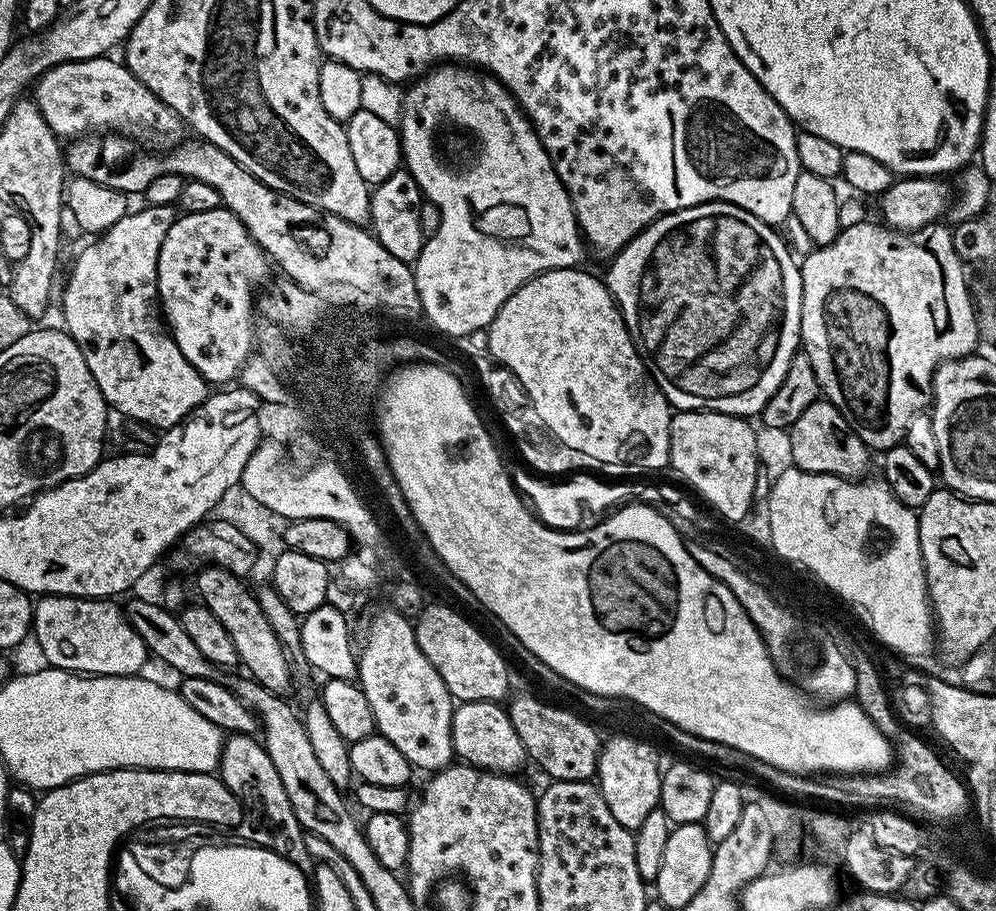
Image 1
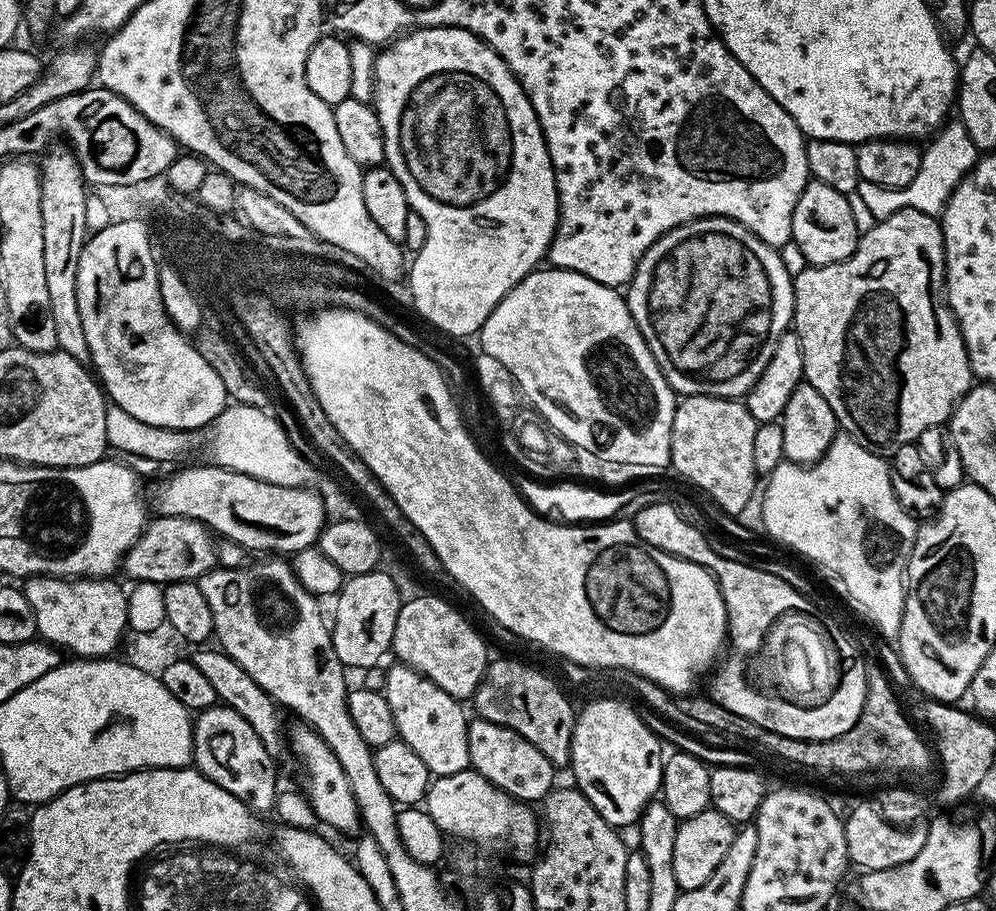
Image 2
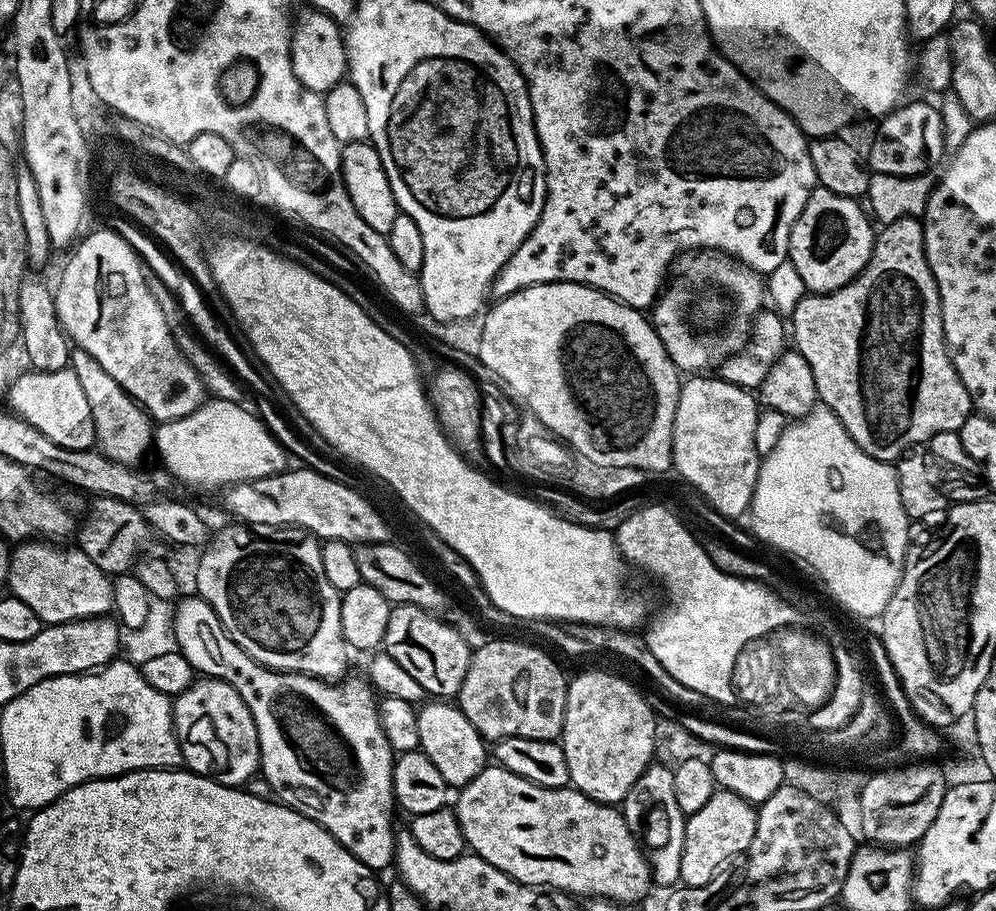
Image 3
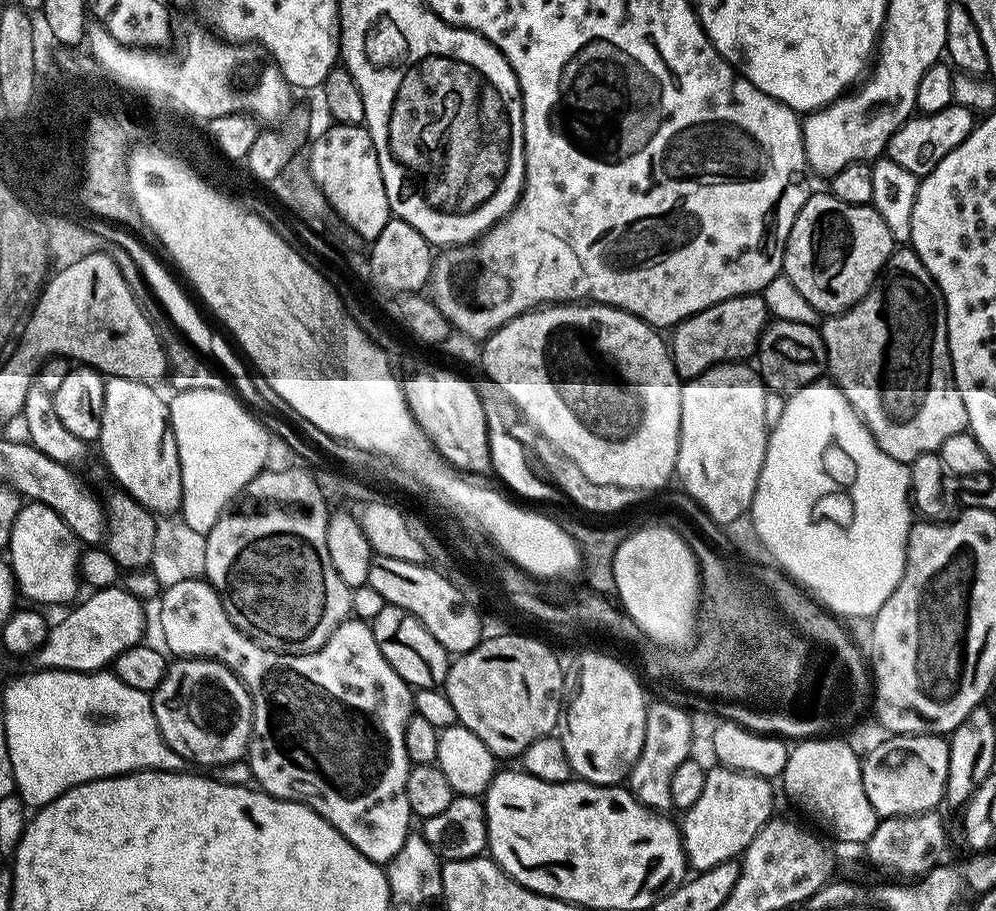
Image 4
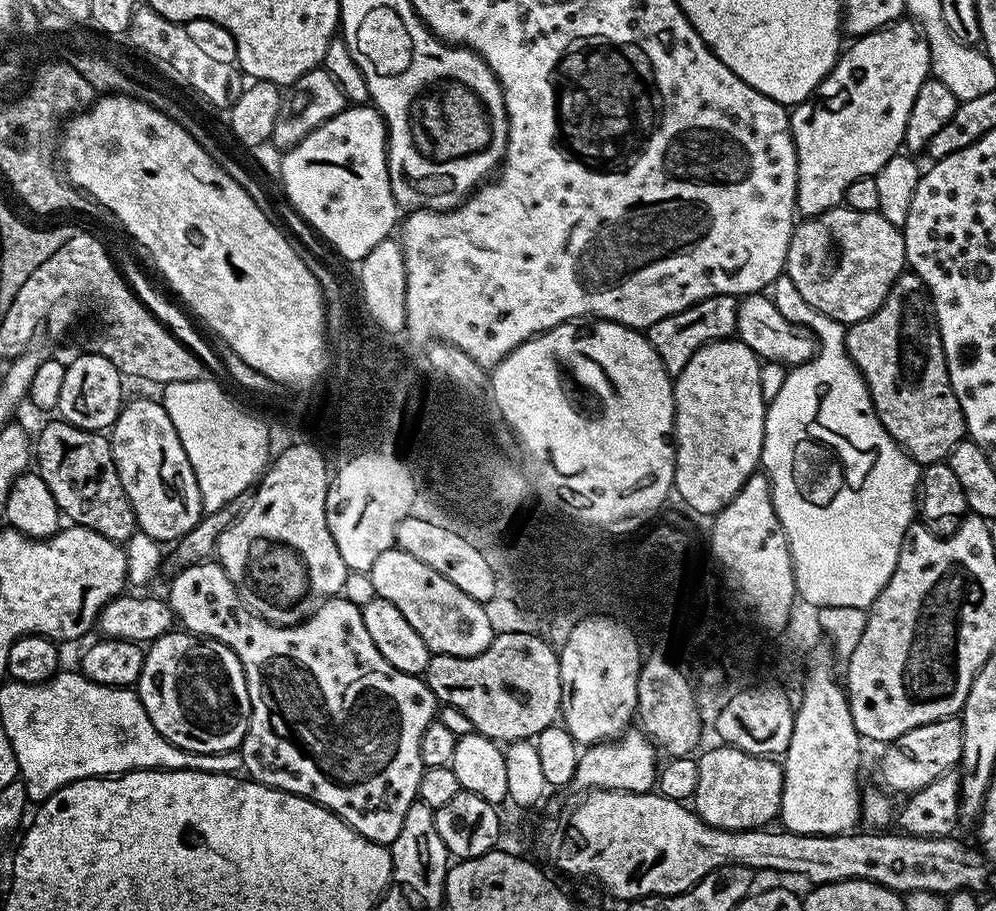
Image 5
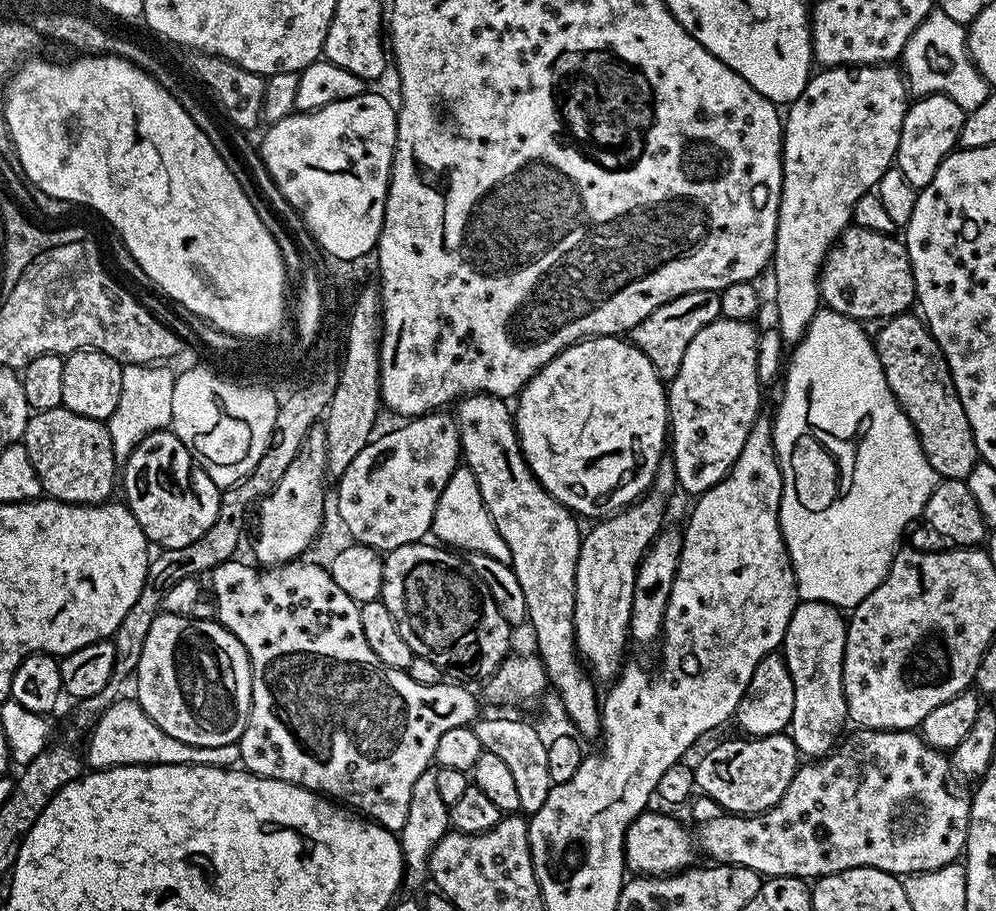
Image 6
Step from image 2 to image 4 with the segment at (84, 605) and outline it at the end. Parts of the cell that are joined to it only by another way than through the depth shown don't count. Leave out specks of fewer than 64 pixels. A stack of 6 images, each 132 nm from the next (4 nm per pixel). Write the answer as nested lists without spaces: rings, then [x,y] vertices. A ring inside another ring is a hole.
[[[35,502],[21,503],[18,518],[14,518],[14,530],[10,530],[6,559],[12,569],[12,577],[16,579],[19,595],[23,599],[25,596],[28,599],[25,601],[33,605],[68,606],[81,595],[82,545],[70,530],[70,526],[66,526],[66,522],[62,522],[62,518],[50,506]]]

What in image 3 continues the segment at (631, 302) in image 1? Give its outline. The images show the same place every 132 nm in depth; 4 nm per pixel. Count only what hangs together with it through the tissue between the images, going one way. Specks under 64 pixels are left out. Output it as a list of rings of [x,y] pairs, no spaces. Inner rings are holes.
[[[693,250],[677,259],[670,279],[650,312],[652,326],[669,358],[684,374],[708,374],[748,344],[756,317],[766,304],[766,284],[761,273],[745,268],[739,260],[715,250]]]

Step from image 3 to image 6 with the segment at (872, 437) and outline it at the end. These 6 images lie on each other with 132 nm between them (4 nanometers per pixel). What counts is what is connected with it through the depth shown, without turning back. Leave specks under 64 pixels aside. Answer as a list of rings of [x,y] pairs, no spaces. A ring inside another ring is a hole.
[[[912,315],[894,316],[879,325],[880,333],[874,336],[878,362],[882,362],[886,382],[906,418],[910,418],[926,454],[926,462],[930,462],[937,477],[967,480],[970,470],[974,470],[980,460],[974,430],[970,430],[970,418],[966,418],[966,410],[962,410],[944,352],[923,319]]]

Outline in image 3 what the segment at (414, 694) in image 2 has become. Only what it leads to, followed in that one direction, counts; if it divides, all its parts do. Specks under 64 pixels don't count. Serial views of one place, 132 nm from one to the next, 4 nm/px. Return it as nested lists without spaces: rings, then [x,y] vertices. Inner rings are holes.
[[[425,703],[416,713],[419,751],[424,752],[426,758],[434,762],[434,766],[438,766],[442,778],[446,778],[448,785],[459,790],[469,784],[486,766],[486,760],[484,760],[486,741],[478,730],[474,730],[464,711],[455,703],[428,703]]]

